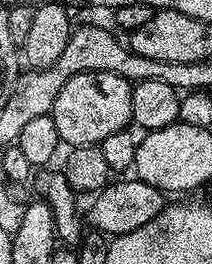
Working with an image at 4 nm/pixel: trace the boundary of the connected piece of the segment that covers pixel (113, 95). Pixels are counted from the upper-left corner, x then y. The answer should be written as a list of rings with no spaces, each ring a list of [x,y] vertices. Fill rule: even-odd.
[[[82,72],[57,94],[57,102],[51,107],[51,117],[57,126],[60,141],[67,146],[81,144],[102,144],[109,134],[117,134],[131,124],[131,89],[132,81],[108,72]]]

